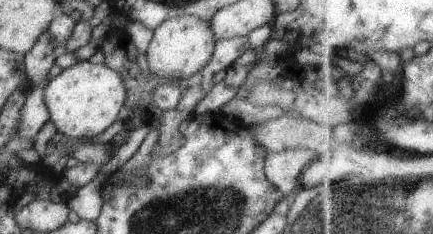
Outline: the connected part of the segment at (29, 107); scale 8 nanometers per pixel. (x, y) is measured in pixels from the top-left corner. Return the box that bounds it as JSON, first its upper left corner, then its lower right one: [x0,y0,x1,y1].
[17,79,50,140]

